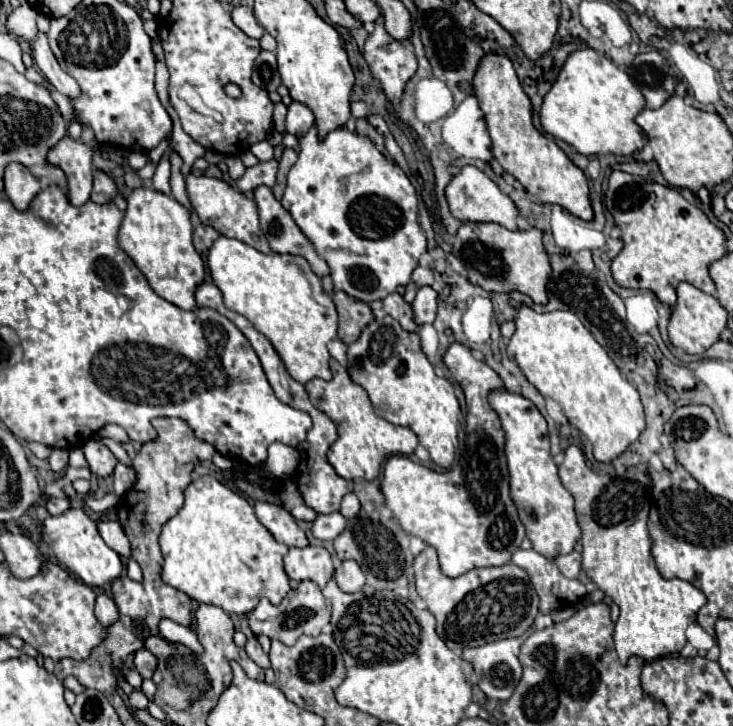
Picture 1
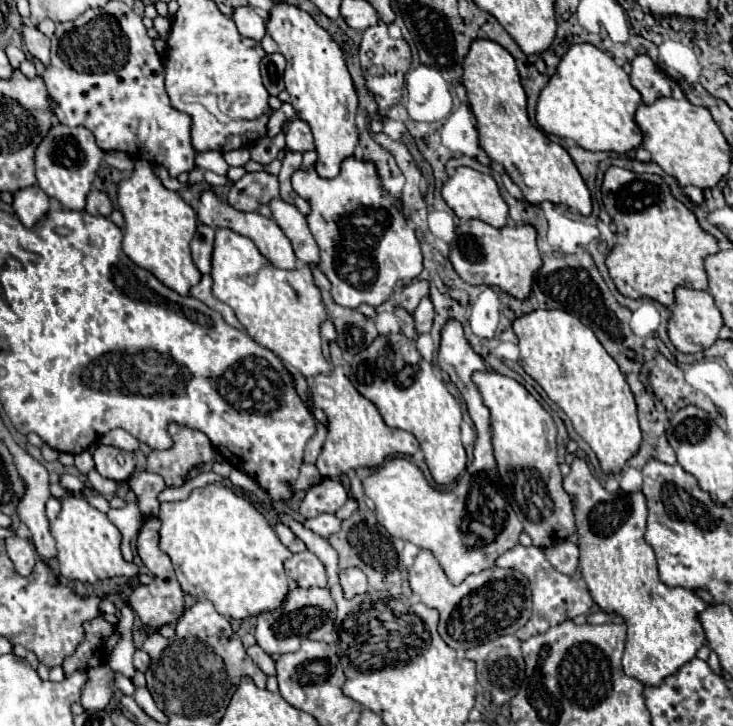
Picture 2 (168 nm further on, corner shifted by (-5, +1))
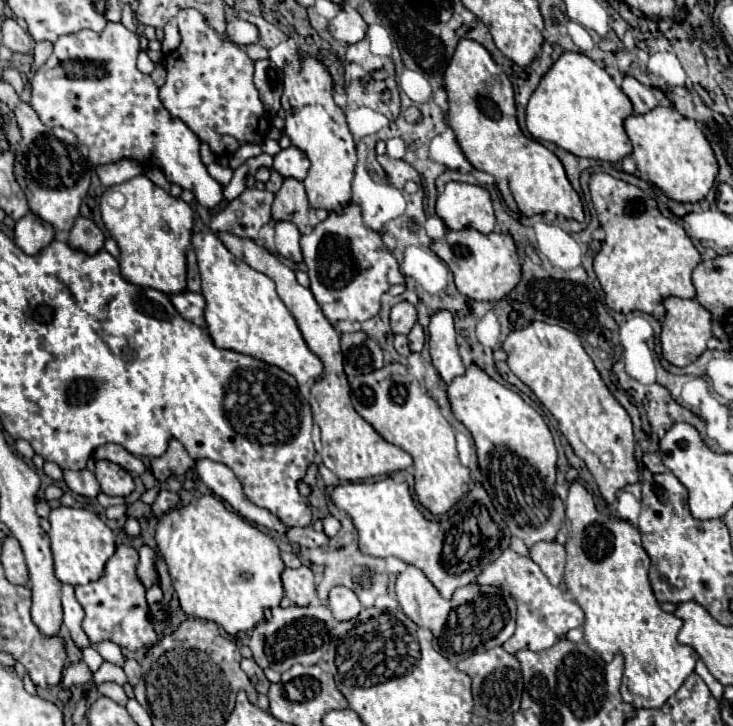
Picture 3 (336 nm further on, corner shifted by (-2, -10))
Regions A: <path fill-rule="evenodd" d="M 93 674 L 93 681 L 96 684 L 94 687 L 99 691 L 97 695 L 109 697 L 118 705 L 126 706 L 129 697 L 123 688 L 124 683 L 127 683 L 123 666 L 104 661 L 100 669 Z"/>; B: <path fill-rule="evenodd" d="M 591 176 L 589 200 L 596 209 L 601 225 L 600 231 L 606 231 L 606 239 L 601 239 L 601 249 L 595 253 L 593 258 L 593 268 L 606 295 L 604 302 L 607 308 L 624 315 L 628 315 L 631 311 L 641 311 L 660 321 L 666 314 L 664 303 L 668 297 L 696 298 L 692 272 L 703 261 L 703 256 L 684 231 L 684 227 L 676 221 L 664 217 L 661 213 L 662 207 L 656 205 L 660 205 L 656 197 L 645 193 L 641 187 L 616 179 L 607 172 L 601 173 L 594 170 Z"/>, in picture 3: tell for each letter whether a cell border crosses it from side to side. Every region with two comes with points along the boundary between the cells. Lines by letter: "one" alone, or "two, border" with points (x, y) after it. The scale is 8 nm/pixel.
A: two, border (96, 684), (112, 681), (122, 685)
B: one

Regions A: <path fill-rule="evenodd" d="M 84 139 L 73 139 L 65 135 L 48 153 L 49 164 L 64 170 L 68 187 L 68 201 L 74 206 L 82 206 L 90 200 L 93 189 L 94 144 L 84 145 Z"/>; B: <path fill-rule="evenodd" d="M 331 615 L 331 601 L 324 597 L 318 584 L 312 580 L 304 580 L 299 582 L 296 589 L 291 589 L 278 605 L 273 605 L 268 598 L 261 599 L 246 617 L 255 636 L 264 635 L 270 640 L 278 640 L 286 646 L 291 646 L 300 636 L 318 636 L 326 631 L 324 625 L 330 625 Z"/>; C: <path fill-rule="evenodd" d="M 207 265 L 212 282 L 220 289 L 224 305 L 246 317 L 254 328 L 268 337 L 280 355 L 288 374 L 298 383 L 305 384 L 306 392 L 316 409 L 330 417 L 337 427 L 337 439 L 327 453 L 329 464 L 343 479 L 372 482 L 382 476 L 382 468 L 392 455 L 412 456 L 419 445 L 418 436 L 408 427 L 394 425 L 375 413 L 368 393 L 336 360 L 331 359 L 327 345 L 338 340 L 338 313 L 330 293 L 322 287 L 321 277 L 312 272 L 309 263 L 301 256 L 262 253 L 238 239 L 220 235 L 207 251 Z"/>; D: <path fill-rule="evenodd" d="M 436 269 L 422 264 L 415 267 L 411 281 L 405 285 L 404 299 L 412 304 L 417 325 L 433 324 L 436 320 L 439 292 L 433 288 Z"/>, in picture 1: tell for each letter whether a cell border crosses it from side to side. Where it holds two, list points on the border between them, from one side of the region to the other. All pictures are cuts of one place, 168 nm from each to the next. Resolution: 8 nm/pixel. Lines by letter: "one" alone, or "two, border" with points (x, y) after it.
A: one
B: one
C: two, border (332, 359), (330, 361), (332, 373), (330, 379), (317, 378), (304, 383)
D: two, border (432, 286), (427, 284), (422, 286), (415, 293), (412, 303)

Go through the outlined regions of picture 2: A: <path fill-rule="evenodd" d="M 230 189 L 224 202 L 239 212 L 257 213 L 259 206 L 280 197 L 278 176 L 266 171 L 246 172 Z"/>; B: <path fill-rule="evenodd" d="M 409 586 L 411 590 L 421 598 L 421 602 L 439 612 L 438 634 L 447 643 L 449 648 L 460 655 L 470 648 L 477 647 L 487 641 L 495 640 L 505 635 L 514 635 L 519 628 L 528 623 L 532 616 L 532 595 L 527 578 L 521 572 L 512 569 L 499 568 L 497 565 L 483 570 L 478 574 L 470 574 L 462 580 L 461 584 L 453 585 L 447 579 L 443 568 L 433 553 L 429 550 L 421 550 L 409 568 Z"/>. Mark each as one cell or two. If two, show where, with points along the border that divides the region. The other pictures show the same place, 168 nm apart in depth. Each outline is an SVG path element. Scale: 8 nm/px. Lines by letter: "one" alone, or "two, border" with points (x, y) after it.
A: one
B: one

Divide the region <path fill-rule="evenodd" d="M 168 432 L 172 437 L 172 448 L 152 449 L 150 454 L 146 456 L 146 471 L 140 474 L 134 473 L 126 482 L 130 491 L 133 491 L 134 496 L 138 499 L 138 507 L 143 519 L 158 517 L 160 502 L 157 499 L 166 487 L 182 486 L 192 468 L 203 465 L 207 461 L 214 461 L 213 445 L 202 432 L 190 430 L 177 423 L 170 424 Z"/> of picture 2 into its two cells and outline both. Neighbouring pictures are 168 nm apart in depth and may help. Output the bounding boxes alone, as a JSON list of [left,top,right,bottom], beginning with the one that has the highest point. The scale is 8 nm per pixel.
[[146,423,214,487],[126,471,167,519]]

